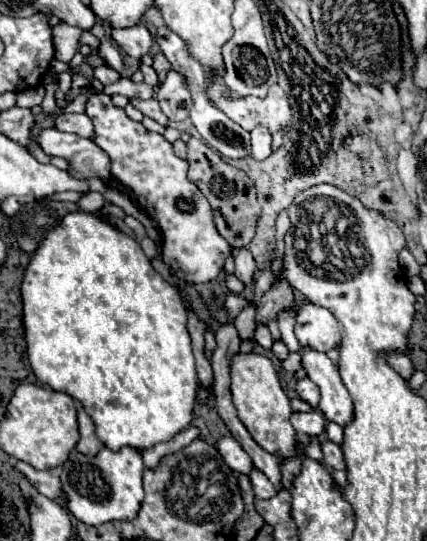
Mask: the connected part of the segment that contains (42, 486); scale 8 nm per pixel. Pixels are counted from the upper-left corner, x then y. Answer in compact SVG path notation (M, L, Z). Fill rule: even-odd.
M18 462L18 464L16 464L16 470L22 472L22 474L36 486L36 490L38 490L40 494L44 494L44 496L48 496L48 498L52 498L52 500L62 494L62 482L60 482L60 478L58 478L56 474L52 474L50 470L40 472L40 470L34 470L34 468L32 468L30 464L26 464L26 462Z

